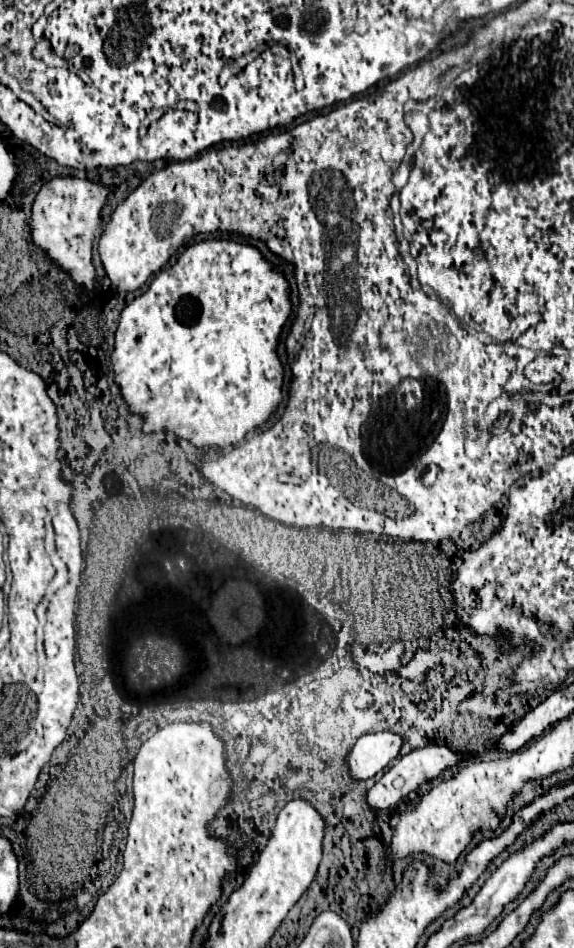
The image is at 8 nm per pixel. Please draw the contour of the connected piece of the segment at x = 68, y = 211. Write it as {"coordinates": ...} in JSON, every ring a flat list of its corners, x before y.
{"coordinates":[[57,177,41,187,35,203,33,203,33,221,31,221,31,235,35,247,43,249,51,261,55,261,61,269,71,273,73,281,85,287,89,293,99,285,93,263,91,251,95,241,95,229,101,223,101,207,105,205,107,187,101,183,93,183,89,179,71,179,71,177]]}

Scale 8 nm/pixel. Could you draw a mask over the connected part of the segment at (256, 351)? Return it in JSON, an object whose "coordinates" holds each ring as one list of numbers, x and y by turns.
{"coordinates":[[211,239,211,241,201,241,195,245,189,245,185,253,177,259,177,263,169,269,163,269,161,273,155,275,153,283,149,285,147,293,141,297,133,299,123,311,121,311,121,321,115,333,115,351,113,351,113,367,115,367,115,381,121,387,121,393,127,401,127,407,131,413,139,413,145,417,143,431,169,431,177,437,189,439,193,445,201,447,203,451,211,451,223,445,233,445,241,441,251,429,257,425,263,425,269,415,277,409,281,403,281,387,283,387,283,367,277,357,277,343,283,325,289,321,291,315,291,301,289,301,289,285,283,273,275,271,263,257,261,253,243,243,235,241,221,241,221,239]]}

